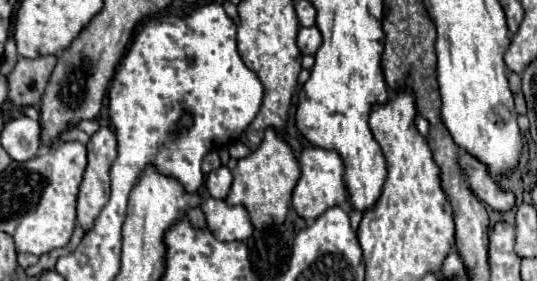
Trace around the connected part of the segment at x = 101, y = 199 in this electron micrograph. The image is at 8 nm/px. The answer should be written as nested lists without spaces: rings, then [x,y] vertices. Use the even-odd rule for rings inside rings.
[[[103,126],[91,136],[87,150],[89,164],[77,198],[77,222],[85,232],[93,228],[97,216],[101,214],[101,208],[105,208],[105,204],[109,202],[109,168],[117,158],[117,138],[107,126]]]

